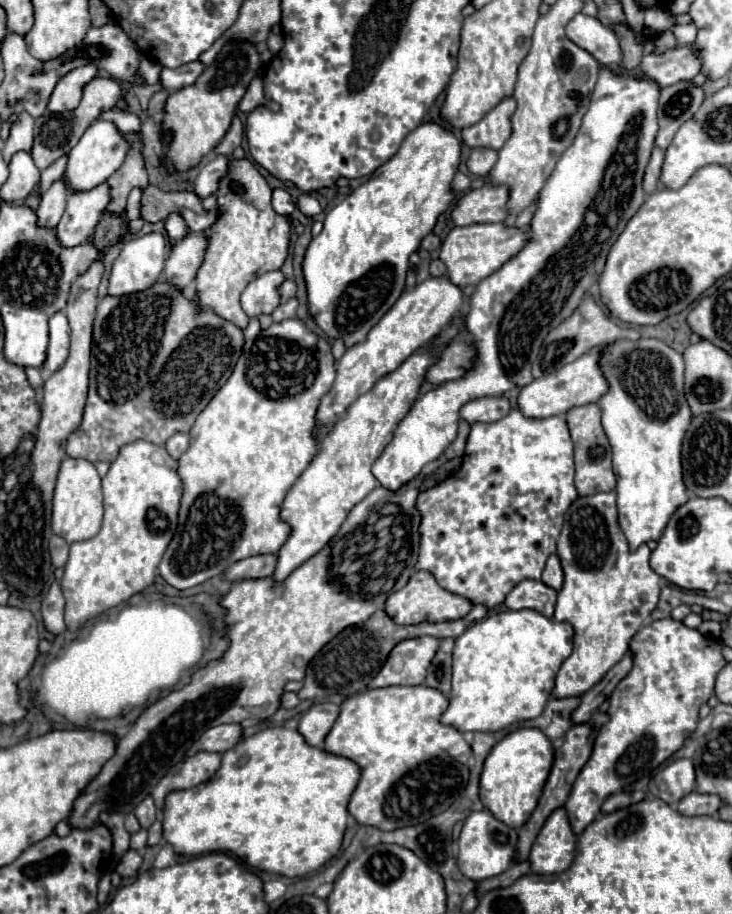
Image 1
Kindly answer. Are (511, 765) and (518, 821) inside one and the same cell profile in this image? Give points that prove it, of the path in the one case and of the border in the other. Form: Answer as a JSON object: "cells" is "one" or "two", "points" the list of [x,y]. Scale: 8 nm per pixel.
{"cells":"one","points":[[521,787],[517,806]]}

